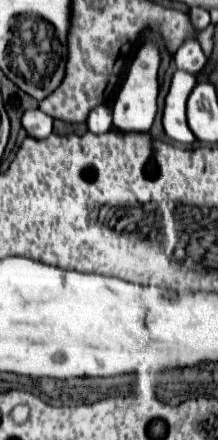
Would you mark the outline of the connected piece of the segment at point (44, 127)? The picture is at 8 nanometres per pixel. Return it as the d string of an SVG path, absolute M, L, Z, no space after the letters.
M34 109L34 111L26 111L24 117L22 117L22 125L24 129L28 131L30 137L36 137L36 139L44 139L52 133L52 125L54 125L54 119L50 115L46 115L44 111L40 109Z

